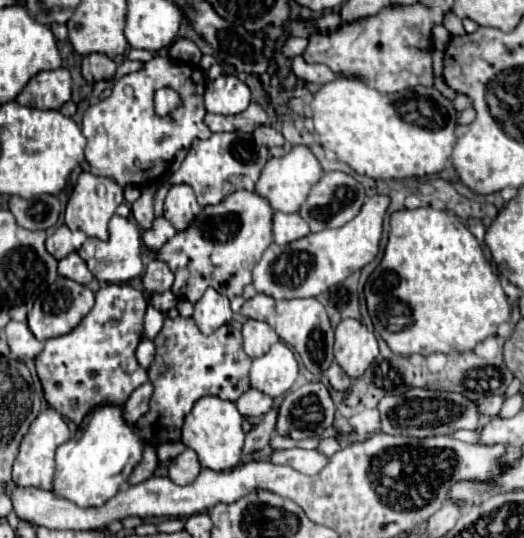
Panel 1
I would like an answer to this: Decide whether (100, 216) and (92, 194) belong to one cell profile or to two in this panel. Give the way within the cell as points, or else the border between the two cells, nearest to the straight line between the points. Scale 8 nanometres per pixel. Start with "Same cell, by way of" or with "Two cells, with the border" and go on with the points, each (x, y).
Same cell, by way of (95, 205)

